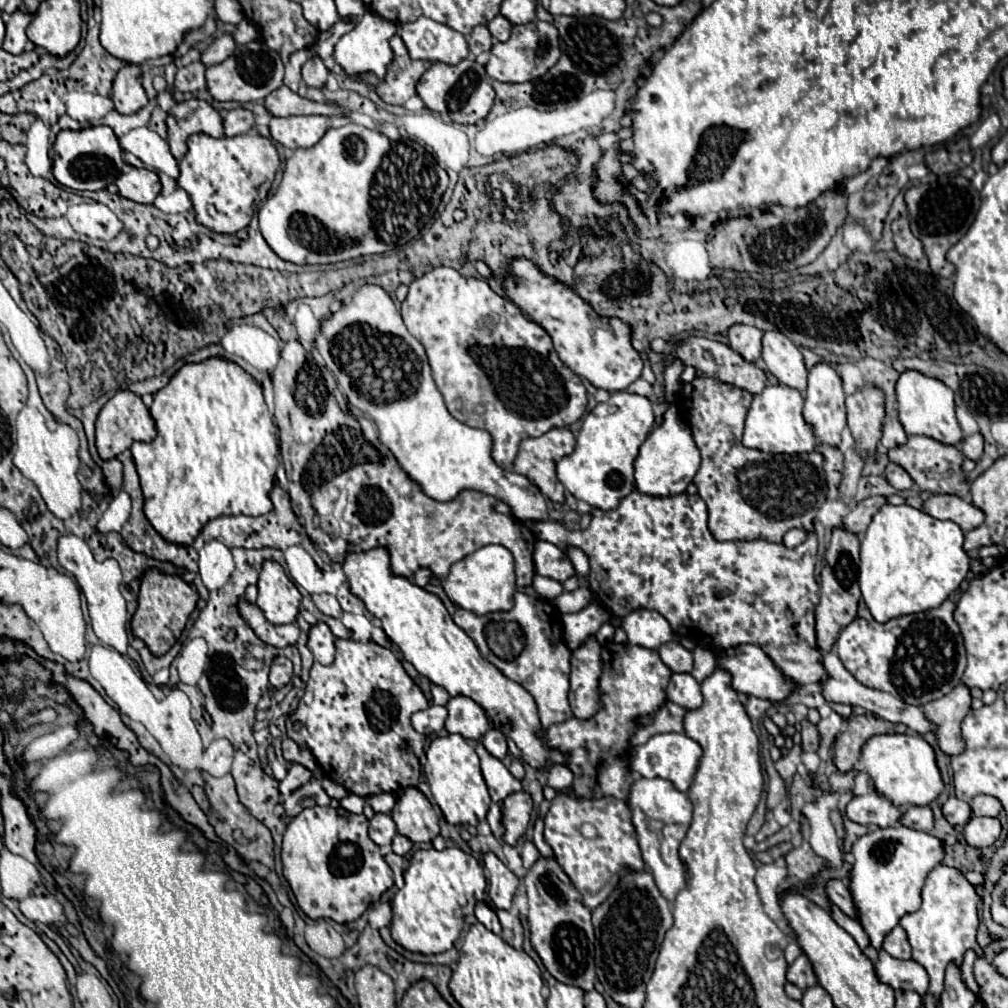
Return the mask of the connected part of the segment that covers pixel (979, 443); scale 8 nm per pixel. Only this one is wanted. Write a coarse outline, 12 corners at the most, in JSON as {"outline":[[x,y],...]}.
{"outline":[[979,433],[965,437],[959,445],[971,461],[983,457],[983,437]]}

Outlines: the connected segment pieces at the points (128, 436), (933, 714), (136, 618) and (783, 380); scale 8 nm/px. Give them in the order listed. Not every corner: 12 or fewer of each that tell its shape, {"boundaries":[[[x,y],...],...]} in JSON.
{"boundaries":[[[131,391],[97,417],[97,451],[115,459],[135,441],[153,441],[155,423]],[[965,685],[923,707],[945,755],[961,755],[961,721],[971,709]],[[149,569],[131,631],[155,657],[181,637],[199,593]],[[779,331],[763,335],[763,361],[781,385],[805,393],[803,355]]]}

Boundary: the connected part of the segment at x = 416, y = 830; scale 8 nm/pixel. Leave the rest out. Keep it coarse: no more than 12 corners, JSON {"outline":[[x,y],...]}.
{"outline":[[403,789],[391,817],[413,843],[439,835],[427,797]]}

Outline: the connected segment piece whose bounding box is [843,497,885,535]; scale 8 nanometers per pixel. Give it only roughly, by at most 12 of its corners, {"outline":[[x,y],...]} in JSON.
{"outline":[[867,497],[843,517],[845,531],[865,533],[885,497]]}

